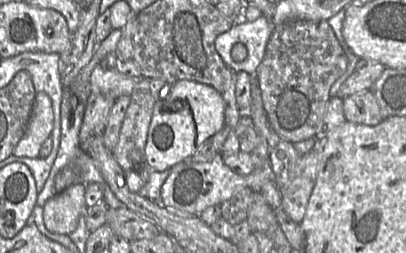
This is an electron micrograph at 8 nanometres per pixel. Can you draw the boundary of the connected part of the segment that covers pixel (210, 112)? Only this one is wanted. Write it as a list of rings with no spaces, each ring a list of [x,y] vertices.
[[[179,80],[170,85],[153,109],[145,158],[151,171],[170,170],[193,156],[199,147],[225,125],[225,104],[221,94],[212,86],[192,80]]]

